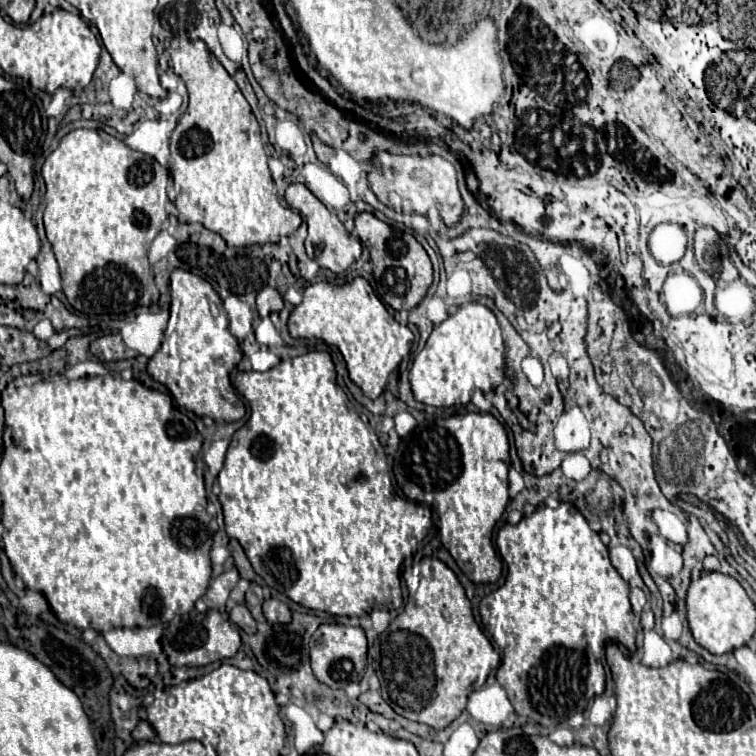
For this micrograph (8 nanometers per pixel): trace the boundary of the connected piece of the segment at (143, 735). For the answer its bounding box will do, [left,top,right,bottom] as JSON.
[132,721,156,741]

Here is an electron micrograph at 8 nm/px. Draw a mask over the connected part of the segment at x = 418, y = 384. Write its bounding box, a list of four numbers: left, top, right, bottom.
[410,303,504,407]

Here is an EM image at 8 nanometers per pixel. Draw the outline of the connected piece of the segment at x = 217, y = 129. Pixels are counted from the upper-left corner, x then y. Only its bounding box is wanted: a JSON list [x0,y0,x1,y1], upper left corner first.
[170,39,302,247]

